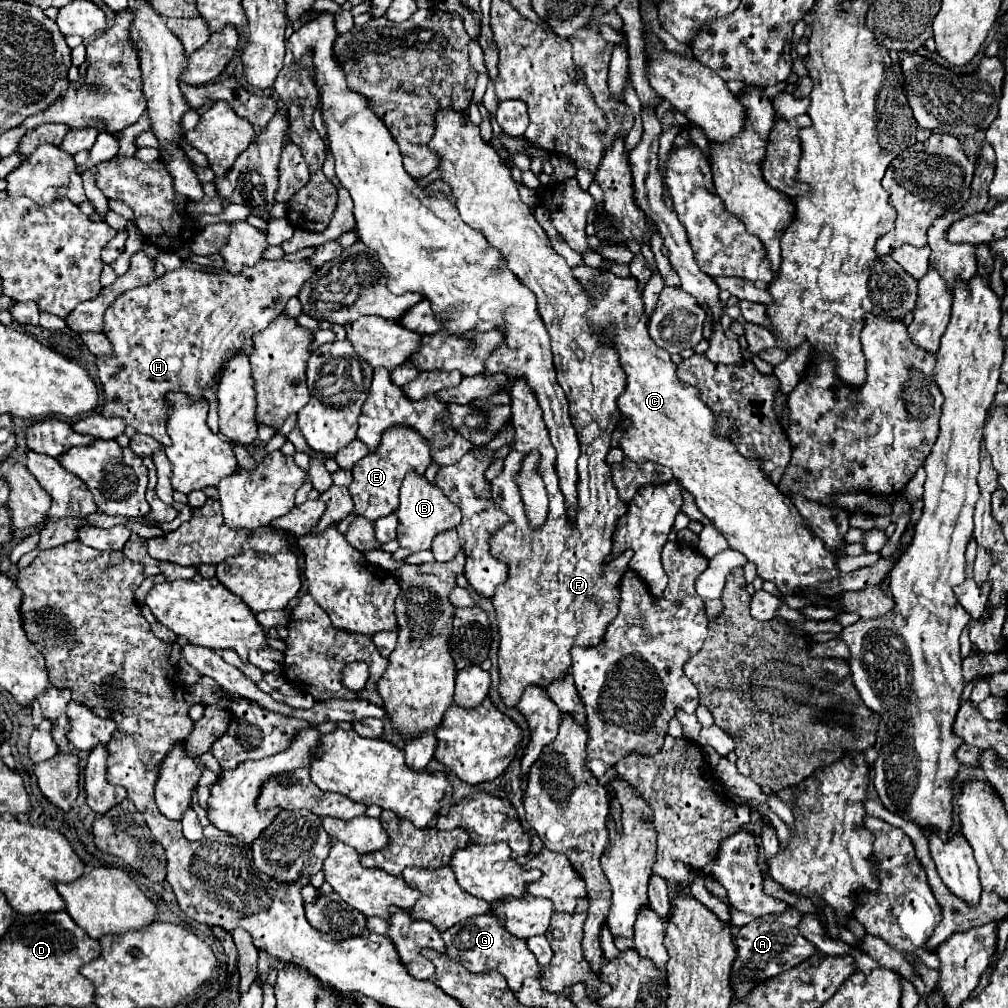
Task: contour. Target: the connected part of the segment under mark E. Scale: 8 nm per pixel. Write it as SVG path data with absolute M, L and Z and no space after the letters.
M397 425L387 429L379 447L353 467L353 483L349 485L349 493L355 503L355 513L369 517L371 521L393 513L397 509L397 497L405 475L413 469L423 473L431 461L431 443L425 441L425 437L419 435L413 427Z

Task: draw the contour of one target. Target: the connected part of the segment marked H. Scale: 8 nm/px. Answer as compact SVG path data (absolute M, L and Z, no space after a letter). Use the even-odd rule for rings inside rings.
M285 259L261 261L261 265L253 265L241 275L231 275L229 271L209 273L181 267L157 277L153 283L143 285L141 289L123 293L105 311L105 335L113 343L113 355L97 357L99 381L103 383L103 389L107 393L107 403L101 413L105 417L121 417L137 433L149 435L163 447L167 447L169 435L165 431L165 395L169 391L183 391L193 399L201 399L201 389L207 387L213 377L219 377L219 369L225 357L229 357L229 349L245 349L245 353L251 353L251 337L257 331L265 329L277 315L281 315L287 301L295 297L317 271L319 267L315 267L309 259L297 263Z

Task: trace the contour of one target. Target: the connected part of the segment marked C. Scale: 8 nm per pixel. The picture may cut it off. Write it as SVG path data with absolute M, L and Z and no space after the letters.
M587 265L575 267L573 271L575 277L583 281L585 291L597 297L597 305L587 311L593 329L603 335L607 325L615 325L613 343L619 351L621 367L627 373L627 387L619 397L619 407L623 417L633 421L619 443L623 453L635 463L655 461L667 465L681 487L695 497L699 511L723 533L729 547L745 553L745 557L757 565L757 575L763 581L775 583L783 597L801 595L815 607L833 603L833 609L857 613L861 619L887 615L893 609L893 601L877 585L843 593L841 599L829 599L813 591L819 583L831 583L831 579L839 577L837 557L825 549L801 513L797 513L793 501L785 497L761 469L761 459L743 457L727 433L717 433L719 417L701 401L697 387L677 377L677 365L669 359L669 353L659 349L649 337L643 301L637 293L637 279L623 279L607 269Z

